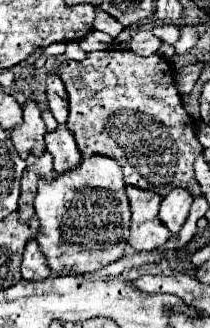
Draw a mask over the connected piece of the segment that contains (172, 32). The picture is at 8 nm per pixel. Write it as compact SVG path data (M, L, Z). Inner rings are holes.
M167 24L155 26L155 28L153 28L153 34L159 36L159 38L161 38L163 42L167 42L167 44L175 44L175 42L179 40L179 28L177 28L177 26L167 26Z

